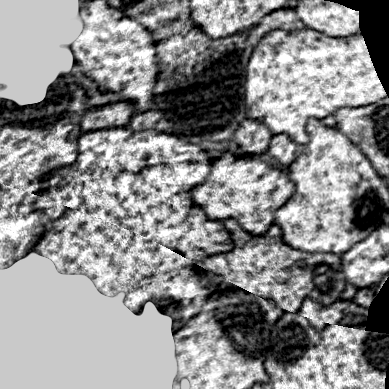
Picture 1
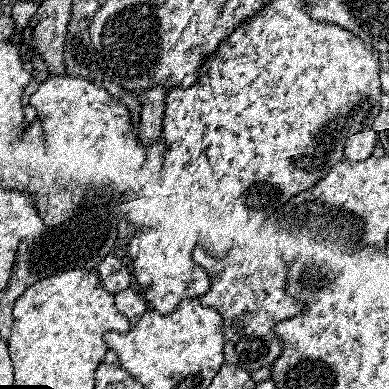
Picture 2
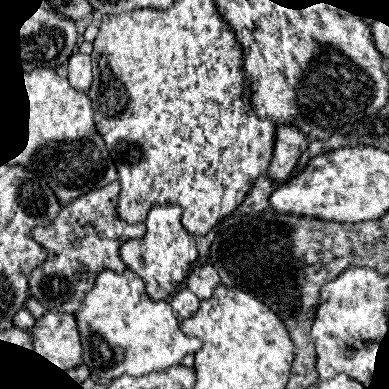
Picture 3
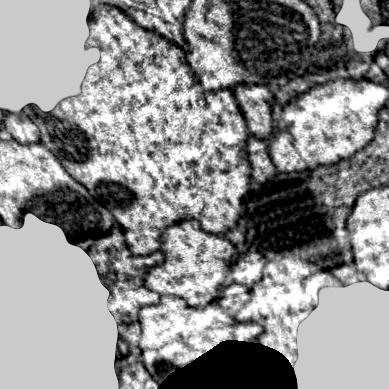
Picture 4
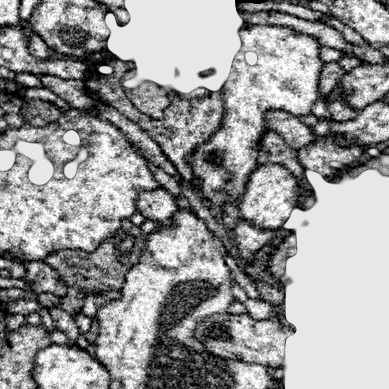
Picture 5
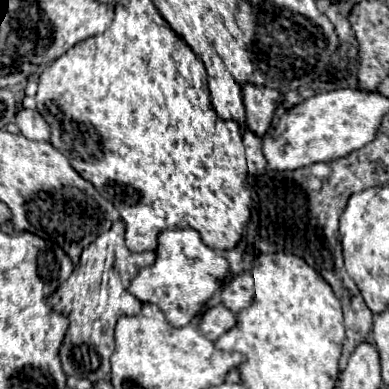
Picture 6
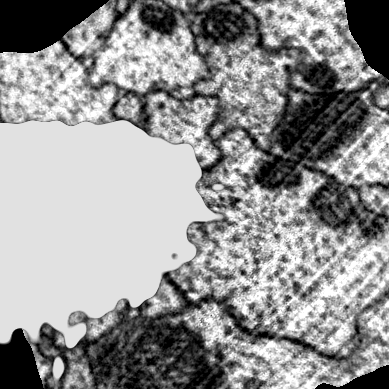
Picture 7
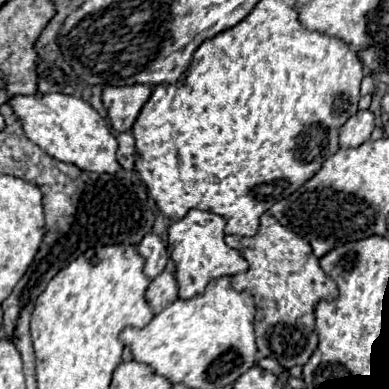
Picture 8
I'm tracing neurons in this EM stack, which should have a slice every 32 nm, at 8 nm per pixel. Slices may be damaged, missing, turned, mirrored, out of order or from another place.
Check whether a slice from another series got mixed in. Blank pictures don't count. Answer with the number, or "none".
5

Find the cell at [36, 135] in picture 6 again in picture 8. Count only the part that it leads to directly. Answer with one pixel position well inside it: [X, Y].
[355, 131]

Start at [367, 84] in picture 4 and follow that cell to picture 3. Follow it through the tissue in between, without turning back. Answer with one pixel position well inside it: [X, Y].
[353, 184]

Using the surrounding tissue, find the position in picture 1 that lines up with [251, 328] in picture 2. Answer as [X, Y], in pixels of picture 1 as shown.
[306, 278]

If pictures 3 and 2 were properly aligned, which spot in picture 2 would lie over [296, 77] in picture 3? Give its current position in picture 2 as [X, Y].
[167, 41]

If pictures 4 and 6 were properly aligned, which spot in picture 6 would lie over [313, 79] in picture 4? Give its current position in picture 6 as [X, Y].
[325, 86]

